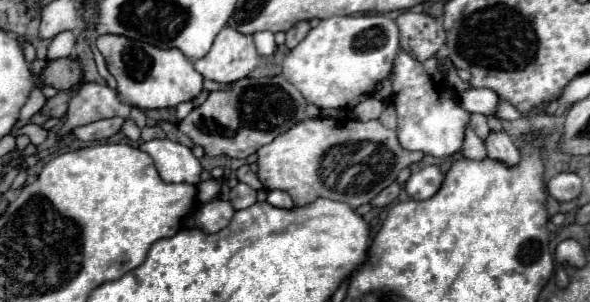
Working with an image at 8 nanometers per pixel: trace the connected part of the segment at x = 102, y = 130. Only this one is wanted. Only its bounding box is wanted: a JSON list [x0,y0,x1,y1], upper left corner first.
[73,117,125,141]

